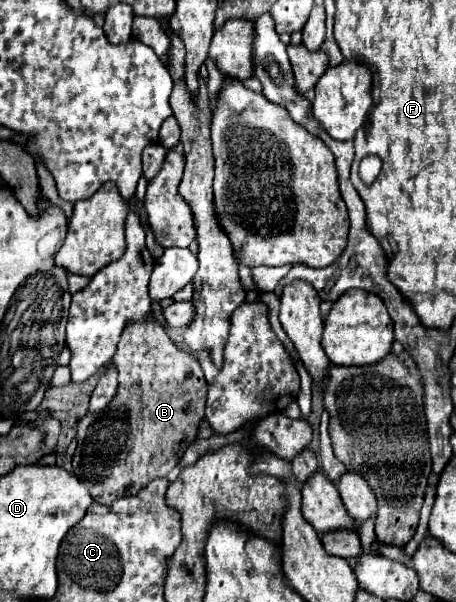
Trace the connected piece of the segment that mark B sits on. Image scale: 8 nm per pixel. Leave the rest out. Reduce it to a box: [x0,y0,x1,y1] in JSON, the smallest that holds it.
[72,312,206,504]

